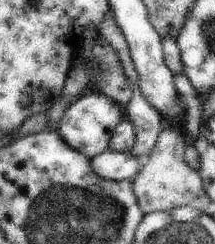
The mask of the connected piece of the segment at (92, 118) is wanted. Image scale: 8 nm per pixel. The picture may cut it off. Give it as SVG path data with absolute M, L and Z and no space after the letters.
M87 90L72 101L59 121L57 132L72 149L92 159L108 147L113 129L123 118L124 108L119 107L103 94L94 94Z

